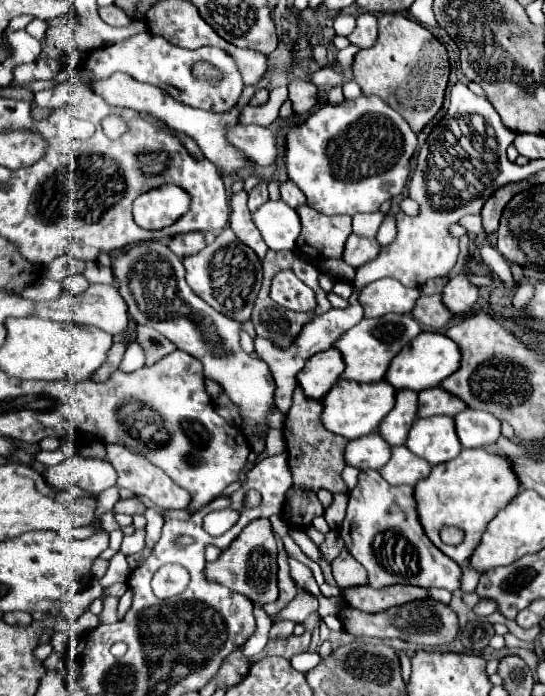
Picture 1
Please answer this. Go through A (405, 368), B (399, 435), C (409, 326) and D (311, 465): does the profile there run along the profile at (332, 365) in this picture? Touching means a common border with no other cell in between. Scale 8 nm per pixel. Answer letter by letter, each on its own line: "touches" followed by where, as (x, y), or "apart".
A: apart
B: apart
C: touches (342, 360)
D: touches (309, 396)

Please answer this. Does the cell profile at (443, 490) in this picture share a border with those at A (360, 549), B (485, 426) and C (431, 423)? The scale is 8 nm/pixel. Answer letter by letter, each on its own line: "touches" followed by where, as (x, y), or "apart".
A: touches (427, 535)
B: touches (478, 447)
C: touches (450, 460)

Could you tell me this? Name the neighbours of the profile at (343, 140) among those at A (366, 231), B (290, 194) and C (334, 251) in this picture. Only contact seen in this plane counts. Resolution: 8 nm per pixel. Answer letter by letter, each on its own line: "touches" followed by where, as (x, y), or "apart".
A: touches (366, 213)
B: touches (300, 189)
C: touches (327, 214)

